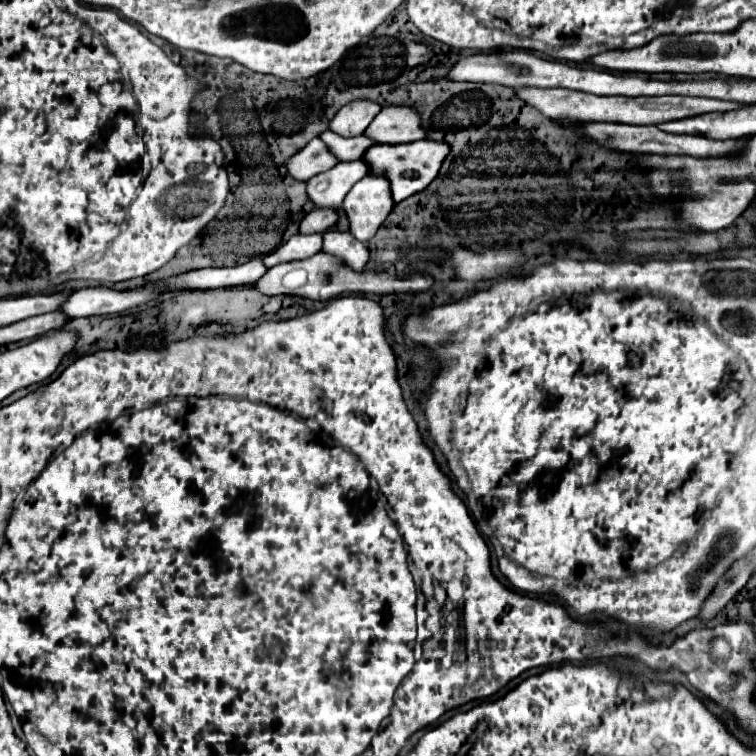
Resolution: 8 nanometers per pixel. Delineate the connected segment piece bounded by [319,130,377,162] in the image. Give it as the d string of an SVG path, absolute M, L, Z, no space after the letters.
M331 130L323 132L319 136L329 148L331 152L343 160L343 162L351 162L351 160L359 160L363 156L363 150L369 150L371 146L375 146L377 142L373 142L371 138L367 138L365 134L361 134L359 138L343 138Z

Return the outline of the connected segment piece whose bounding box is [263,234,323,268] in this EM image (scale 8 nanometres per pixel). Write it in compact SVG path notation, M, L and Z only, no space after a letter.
M295 234L293 238L289 238L283 246L279 246L277 250L273 250L271 254L267 254L263 258L263 262L271 268L277 266L281 262L291 262L291 260L303 260L303 258L311 258L313 254L321 252L323 248L323 236L321 234Z

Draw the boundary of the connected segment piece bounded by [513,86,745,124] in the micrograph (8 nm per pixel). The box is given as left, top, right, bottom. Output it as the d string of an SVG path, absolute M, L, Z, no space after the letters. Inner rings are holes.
M519 86L513 88L517 98L525 104L533 106L547 118L577 118L583 122L621 122L621 124L661 124L669 120L681 120L695 114L709 114L709 112L727 112L735 108L743 108L745 104L739 102L723 102L711 98L689 98L689 96L595 96L587 92L575 92L565 88L535 88L535 86Z

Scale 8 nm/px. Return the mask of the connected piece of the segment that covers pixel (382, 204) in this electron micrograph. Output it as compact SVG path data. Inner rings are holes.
M367 174L351 188L343 202L351 234L361 242L369 242L393 206L391 186L387 186L385 178Z

